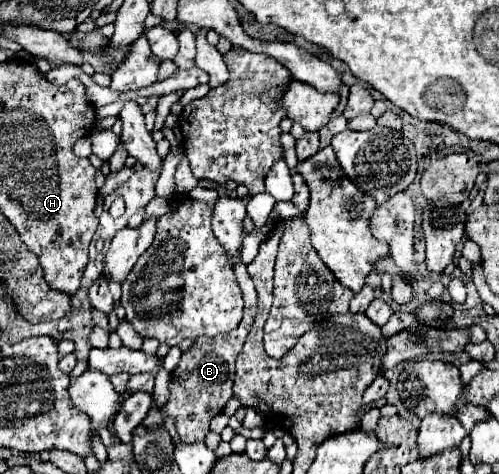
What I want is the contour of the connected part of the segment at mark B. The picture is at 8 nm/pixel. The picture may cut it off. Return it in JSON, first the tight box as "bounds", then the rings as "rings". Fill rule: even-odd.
{"bounds":[162,257,256,443],"rings":[[[240,257],[234,263],[234,273],[236,273],[236,281],[242,289],[242,297],[244,297],[244,317],[242,317],[240,325],[234,331],[224,333],[220,337],[198,337],[196,343],[182,353],[180,363],[174,369],[170,385],[168,385],[170,387],[168,401],[166,401],[166,405],[162,405],[162,413],[166,417],[174,419],[176,433],[182,437],[184,443],[204,441],[204,437],[210,431],[208,429],[210,419],[216,413],[220,413],[224,409],[226,401],[232,397],[234,361],[242,349],[242,343],[244,343],[244,339],[252,327],[254,315],[256,315],[256,289],[246,271],[246,263]]]}

